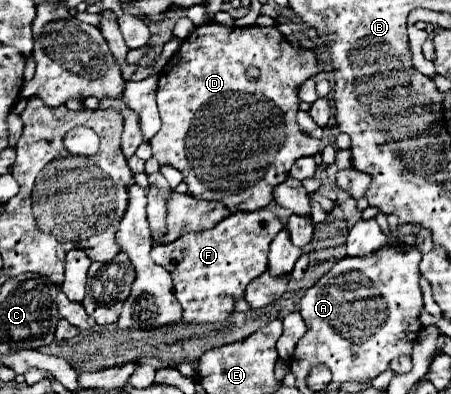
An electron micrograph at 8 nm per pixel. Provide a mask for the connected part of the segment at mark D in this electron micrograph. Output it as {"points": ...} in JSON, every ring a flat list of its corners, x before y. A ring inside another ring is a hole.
{"points":[[208,23,208,25,200,25,192,31,190,37,186,37,182,41,182,49,178,49,172,59,166,63,166,67,160,71,160,83,158,83,158,111,160,111,160,119,162,119,162,127,160,131,148,141,152,147,152,155,160,161,160,165,172,165,176,167,182,175,184,175,184,183,188,185,188,191,192,195,196,195,198,199,212,199,212,201,222,201,226,207,234,207,230,211,256,211,266,207,272,201,272,187,276,183,282,183,288,177,288,171,292,167,292,163,298,157,304,155,316,155,320,151,320,141,302,133,298,123,296,123,296,113,298,113,298,89,306,79,316,77,320,71,320,61,316,57,314,49,292,49,292,45,286,39,280,39,280,43,276,43,276,27,228,27,228,25,218,25,218,23],[250,67,256,67,260,71,260,75,256,79,250,79,246,75,246,71]]}

